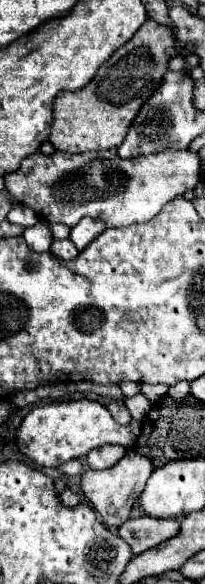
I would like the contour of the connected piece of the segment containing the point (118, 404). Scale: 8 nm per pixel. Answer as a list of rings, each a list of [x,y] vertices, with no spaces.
[[[114,400],[114,402],[110,402],[108,404],[108,410],[112,412],[112,416],[114,416],[114,420],[118,422],[118,424],[130,424],[132,422],[132,416],[130,416],[130,412],[128,412],[128,408],[124,406],[124,402],[122,400]]]

